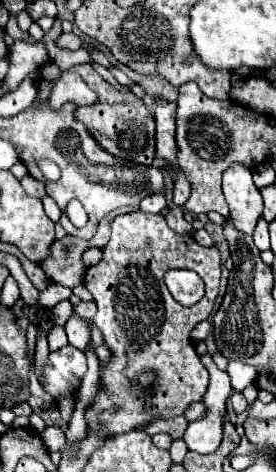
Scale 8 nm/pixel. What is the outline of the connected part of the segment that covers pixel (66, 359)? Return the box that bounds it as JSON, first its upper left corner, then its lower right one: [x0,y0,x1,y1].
[43,346,87,400]

